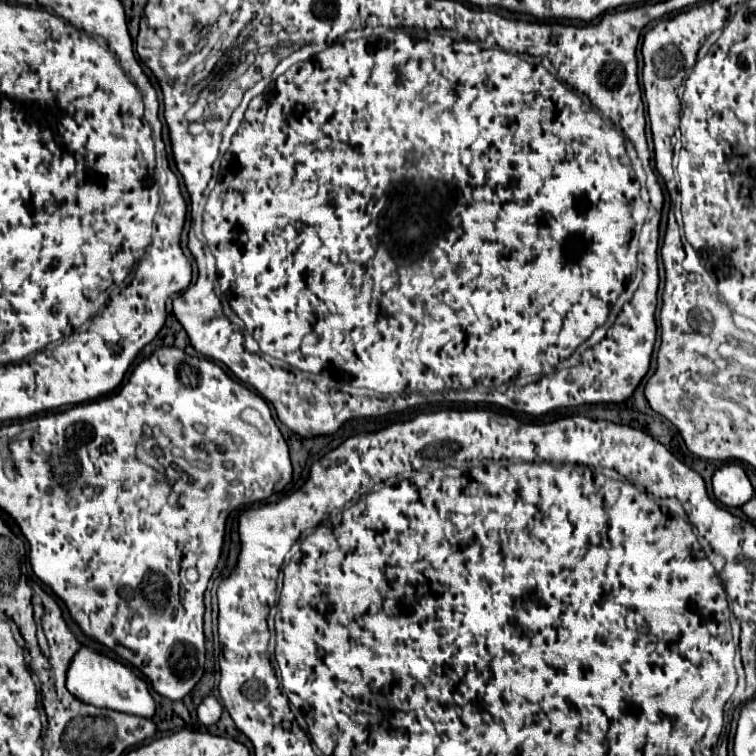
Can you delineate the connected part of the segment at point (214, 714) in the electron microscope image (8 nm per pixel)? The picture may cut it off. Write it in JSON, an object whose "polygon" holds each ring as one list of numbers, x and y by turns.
{"polygon":[[208,696,202,700,202,704,198,706,198,720,204,724,204,726,212,726,220,720,220,714,222,714,222,706,220,702,214,698,214,696]]}

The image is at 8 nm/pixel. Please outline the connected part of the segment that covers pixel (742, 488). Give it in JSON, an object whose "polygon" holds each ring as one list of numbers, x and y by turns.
{"polygon":[[726,464,712,476,712,492,724,506,738,508,752,498,754,488,738,464]]}

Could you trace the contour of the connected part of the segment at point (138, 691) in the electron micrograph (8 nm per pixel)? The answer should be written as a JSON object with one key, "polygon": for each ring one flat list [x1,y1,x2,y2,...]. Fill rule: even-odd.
{"polygon":[[82,646,70,668,68,668,68,680,66,688,72,696,78,700,96,706,96,708,106,708,106,710,116,710,116,712,126,712,142,718,152,718,154,716,154,700,148,692,148,684,144,678,136,676,136,672,124,664,114,662,112,658,98,654,86,646]]}

